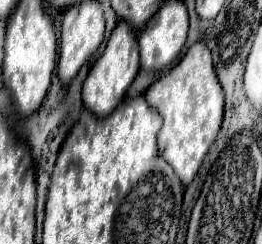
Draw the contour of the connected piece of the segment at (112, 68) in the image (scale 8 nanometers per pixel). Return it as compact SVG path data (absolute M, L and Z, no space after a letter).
M119 22L107 42L105 52L93 64L93 68L89 70L89 76L83 84L85 108L97 116L111 114L111 110L115 110L115 106L123 100L123 96L125 96L127 88L131 86L131 82L135 80L137 72L139 72L139 46L137 46L135 30L131 26L127 26L127 22Z

